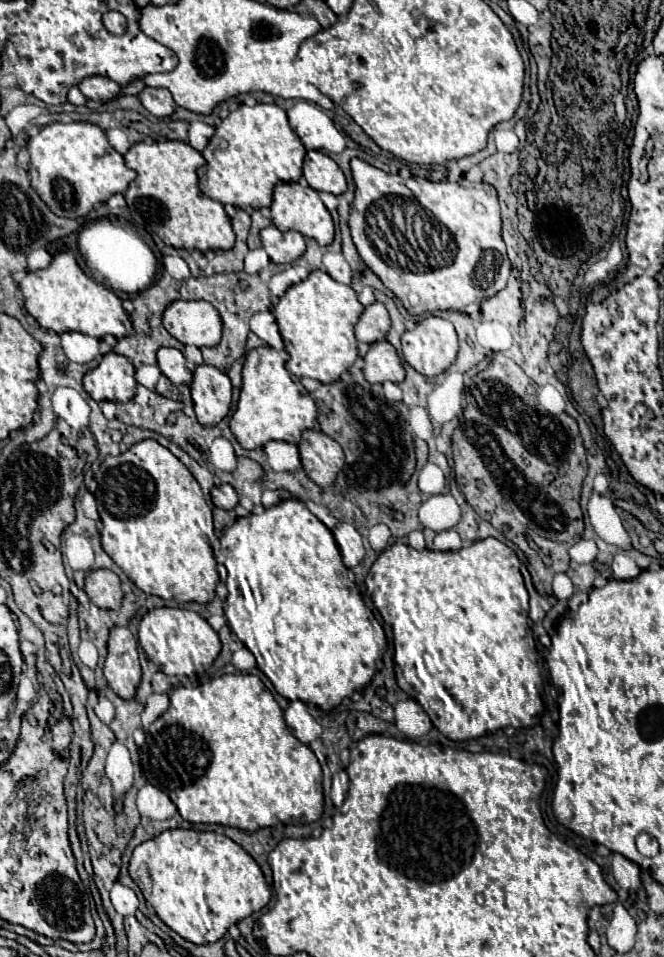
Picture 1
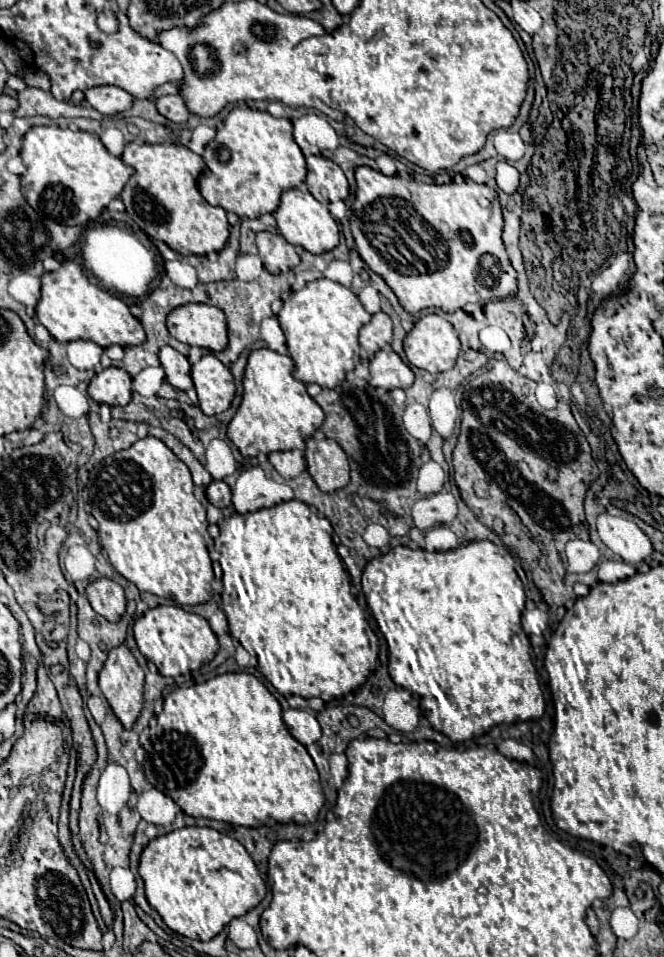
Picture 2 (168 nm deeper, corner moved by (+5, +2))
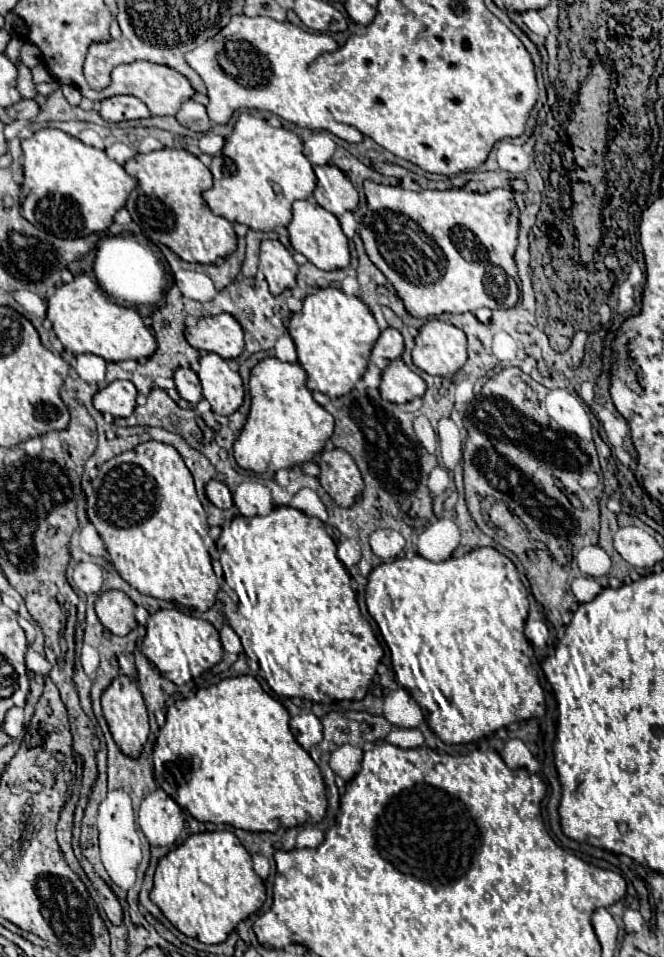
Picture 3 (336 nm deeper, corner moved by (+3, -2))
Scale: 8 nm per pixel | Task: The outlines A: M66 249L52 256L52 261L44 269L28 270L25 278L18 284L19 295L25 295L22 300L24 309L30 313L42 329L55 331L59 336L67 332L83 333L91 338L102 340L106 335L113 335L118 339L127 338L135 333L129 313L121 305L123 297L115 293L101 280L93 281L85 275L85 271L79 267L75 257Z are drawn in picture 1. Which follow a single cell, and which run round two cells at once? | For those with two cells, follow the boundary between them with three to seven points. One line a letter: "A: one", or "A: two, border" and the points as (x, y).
A: one

